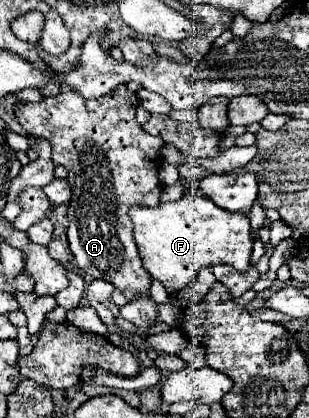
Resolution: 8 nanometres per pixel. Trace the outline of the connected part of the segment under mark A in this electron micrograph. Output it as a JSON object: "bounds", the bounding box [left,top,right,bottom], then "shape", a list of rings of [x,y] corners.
{"bounds":[16,84,164,300],"shape":[[[124,84],[116,86],[112,94],[104,94],[100,98],[88,98],[84,100],[76,90],[68,86],[60,86],[58,96],[44,98],[40,102],[26,102],[22,106],[16,106],[16,118],[22,124],[22,128],[30,136],[40,136],[50,142],[52,146],[52,160],[54,164],[62,164],[68,168],[68,184],[72,186],[72,200],[68,204],[68,242],[70,250],[74,254],[76,264],[92,278],[102,278],[114,288],[118,288],[128,300],[136,300],[138,296],[146,296],[150,292],[150,276],[146,274],[136,242],[132,238],[132,224],[128,218],[128,208],[132,204],[138,206],[158,206],[160,204],[160,192],[162,182],[158,178],[158,166],[160,162],[160,150],[164,142],[158,136],[150,136],[142,130],[142,126],[136,122],[134,112],[138,108],[138,98],[134,92],[130,94]]]}

